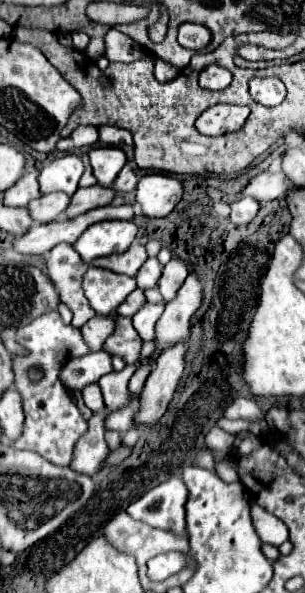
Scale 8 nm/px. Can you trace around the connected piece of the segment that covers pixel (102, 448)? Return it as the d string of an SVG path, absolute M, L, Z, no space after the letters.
M97 412L89 418L89 430L85 436L79 438L73 454L71 468L87 474L87 476L97 476L103 466L107 456L111 454L107 442L105 442L105 418L109 412Z

